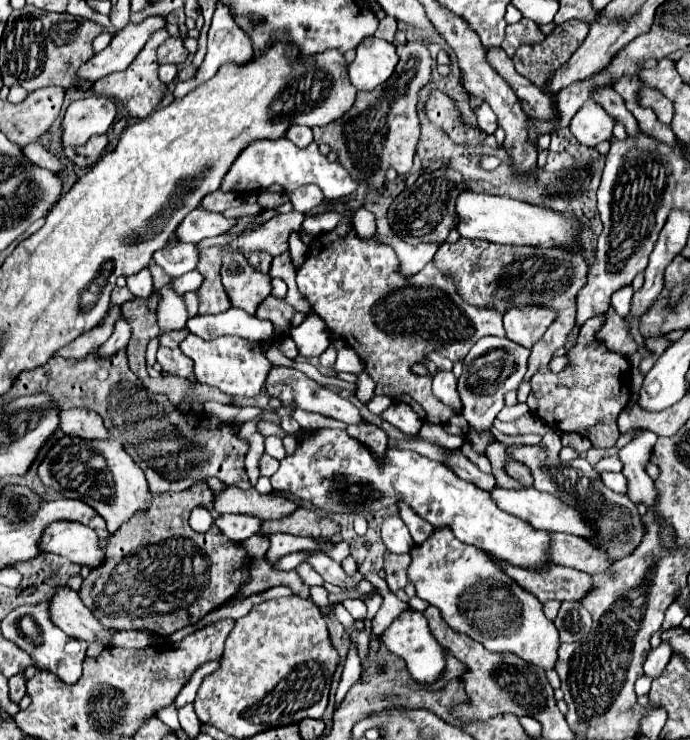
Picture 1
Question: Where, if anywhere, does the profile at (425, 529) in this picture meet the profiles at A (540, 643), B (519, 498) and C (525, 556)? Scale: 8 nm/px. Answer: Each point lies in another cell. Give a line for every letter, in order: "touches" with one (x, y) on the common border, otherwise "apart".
A: touches (427, 539)
B: apart
C: touches (417, 514)

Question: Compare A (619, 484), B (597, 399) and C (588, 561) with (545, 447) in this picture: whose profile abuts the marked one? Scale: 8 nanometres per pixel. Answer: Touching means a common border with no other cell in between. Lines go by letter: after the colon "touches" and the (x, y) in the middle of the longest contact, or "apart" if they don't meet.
A: touches (610, 488)
B: touches (555, 430)
C: touches (600, 549)

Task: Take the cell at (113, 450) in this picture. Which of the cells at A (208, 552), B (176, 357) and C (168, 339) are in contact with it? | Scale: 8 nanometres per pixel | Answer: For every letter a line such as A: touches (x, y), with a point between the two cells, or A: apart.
A: touches (133, 515)
B: apart
C: apart

